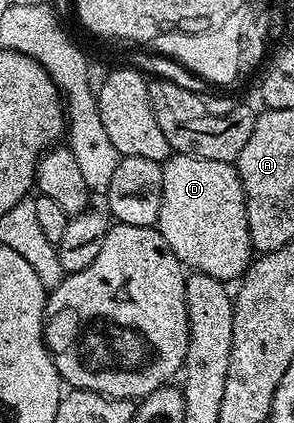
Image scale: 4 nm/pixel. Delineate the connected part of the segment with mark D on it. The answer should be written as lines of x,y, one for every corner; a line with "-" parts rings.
172,154
163,164
163,192
157,230
161,233
161,237
165,237
169,249
173,249
173,253
184,268
208,274
209,277
222,281
238,280
253,258
245,193
238,166
225,161
209,161
192,155

